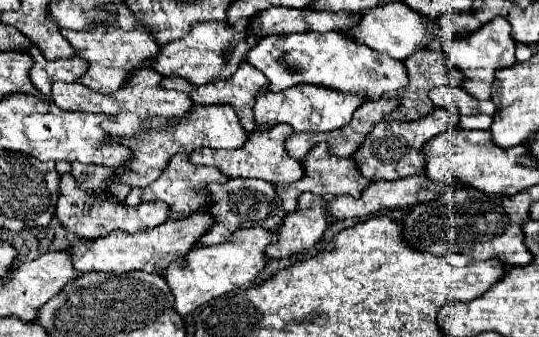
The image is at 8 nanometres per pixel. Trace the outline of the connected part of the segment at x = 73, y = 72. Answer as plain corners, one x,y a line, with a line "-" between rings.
31,46
27,50
29,56
33,56
33,68
29,72
29,78
33,86
45,94
51,96
51,84
61,80
61,82
75,82
85,70
87,64
79,56
71,58
59,58
59,60
47,60
37,46

